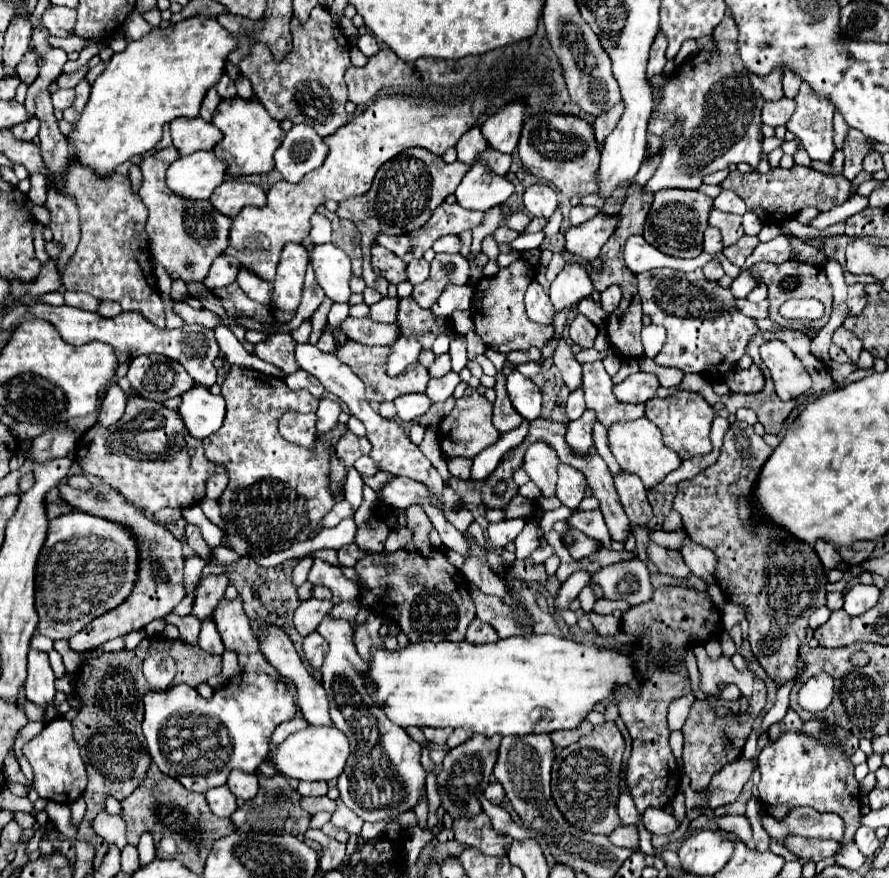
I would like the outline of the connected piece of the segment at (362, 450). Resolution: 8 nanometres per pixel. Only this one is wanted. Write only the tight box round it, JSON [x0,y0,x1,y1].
[338,430,372,468]

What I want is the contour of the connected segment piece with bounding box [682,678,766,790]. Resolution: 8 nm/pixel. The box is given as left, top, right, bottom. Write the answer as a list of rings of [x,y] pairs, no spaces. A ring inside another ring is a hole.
[[[760,678],[754,680],[754,696],[752,696],[748,712],[744,716],[720,720],[720,718],[716,718],[714,710],[708,708],[708,704],[704,700],[694,702],[694,706],[690,710],[690,716],[688,716],[688,720],[686,720],[684,728],[682,728],[682,734],[684,734],[682,772],[690,778],[690,788],[692,790],[704,790],[708,786],[710,778],[720,768],[724,768],[724,764],[730,764],[732,758],[740,756],[742,746],[744,746],[748,734],[752,732],[752,722],[760,714],[764,704],[766,704],[766,684]]]

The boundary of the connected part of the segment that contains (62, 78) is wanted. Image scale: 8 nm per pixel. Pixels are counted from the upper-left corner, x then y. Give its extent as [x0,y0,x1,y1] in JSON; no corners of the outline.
[54,68,88,88]

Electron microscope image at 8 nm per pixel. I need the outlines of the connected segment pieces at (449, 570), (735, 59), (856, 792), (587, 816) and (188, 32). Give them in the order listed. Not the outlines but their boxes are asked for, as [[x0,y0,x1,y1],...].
[[356,506,474,642],[644,14,782,190],[758,732,860,842],[552,722,624,834],[66,16,236,178]]

